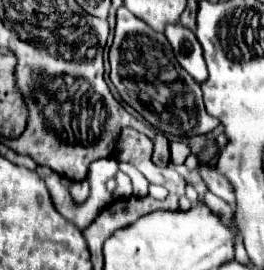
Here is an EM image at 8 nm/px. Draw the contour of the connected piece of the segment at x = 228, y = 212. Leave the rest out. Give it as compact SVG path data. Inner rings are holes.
M207 192L207 194L205 194L203 202L205 202L211 210L215 210L215 212L220 215L224 224L229 225L231 223L233 214L232 209L227 202L221 198L217 198L217 196L215 196L215 194L211 194L211 192Z

